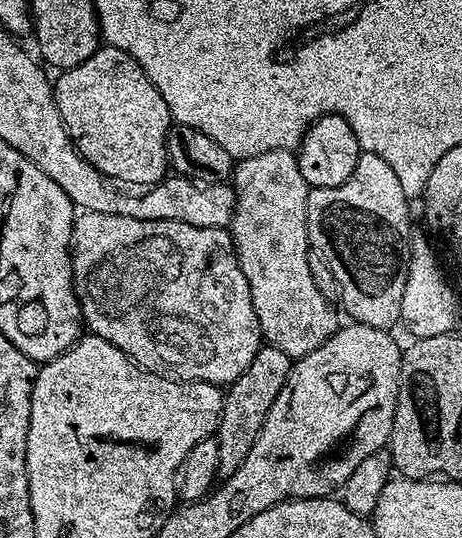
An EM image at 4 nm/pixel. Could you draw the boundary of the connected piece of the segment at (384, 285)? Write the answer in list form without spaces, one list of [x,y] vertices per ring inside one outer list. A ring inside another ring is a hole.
[[[374,152],[361,153],[347,182],[334,188],[310,188],[307,198],[309,243],[312,251],[331,266],[331,274],[335,274],[335,282],[341,291],[339,304],[345,307],[350,321],[386,330],[400,321],[403,286],[407,286],[409,273],[409,204],[410,197],[403,194],[395,170]]]

